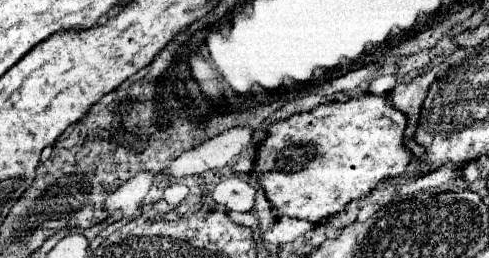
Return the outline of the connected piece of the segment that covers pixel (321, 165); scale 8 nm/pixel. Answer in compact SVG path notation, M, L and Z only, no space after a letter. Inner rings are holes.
M359 96L345 102L321 104L305 114L295 114L287 120L275 122L267 130L265 142L257 152L259 184L263 186L269 202L279 210L279 216L305 218L321 222L341 212L351 200L369 196L369 192L385 178L395 178L405 172L413 152L405 144L407 116L391 106L387 96Z

